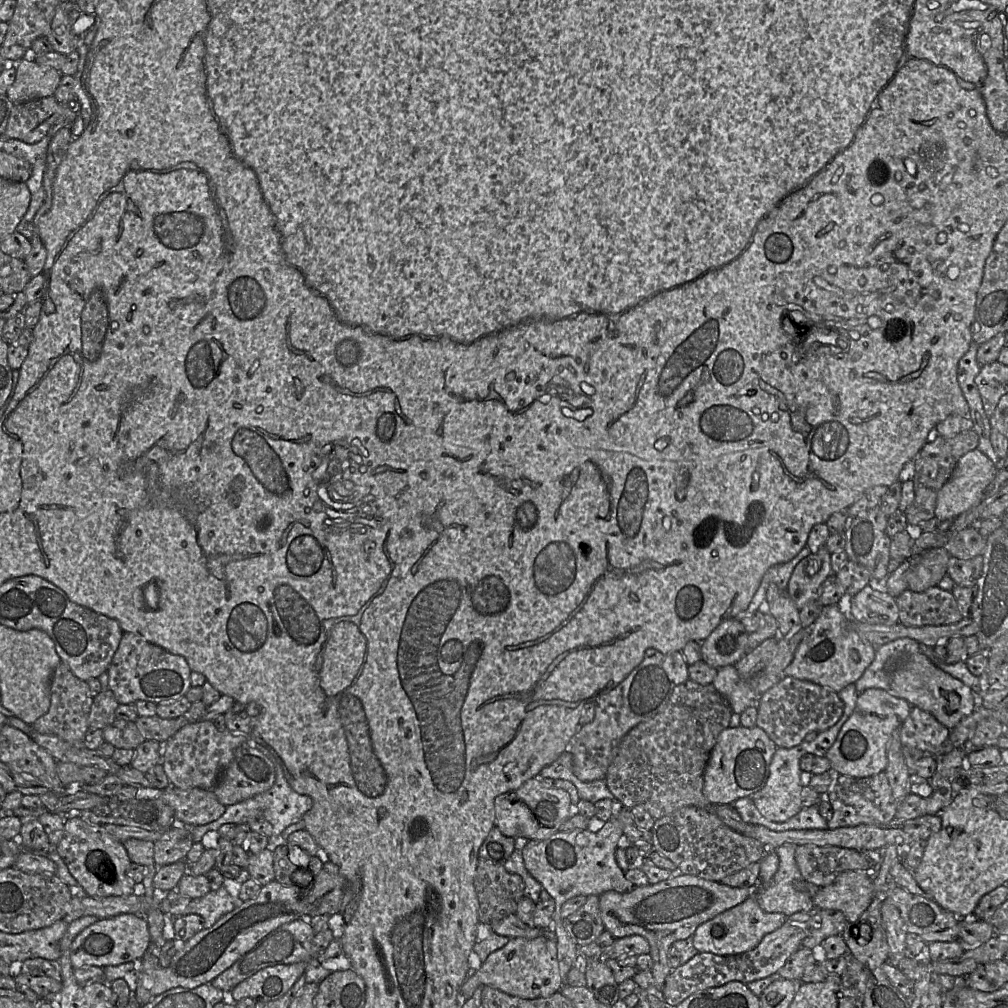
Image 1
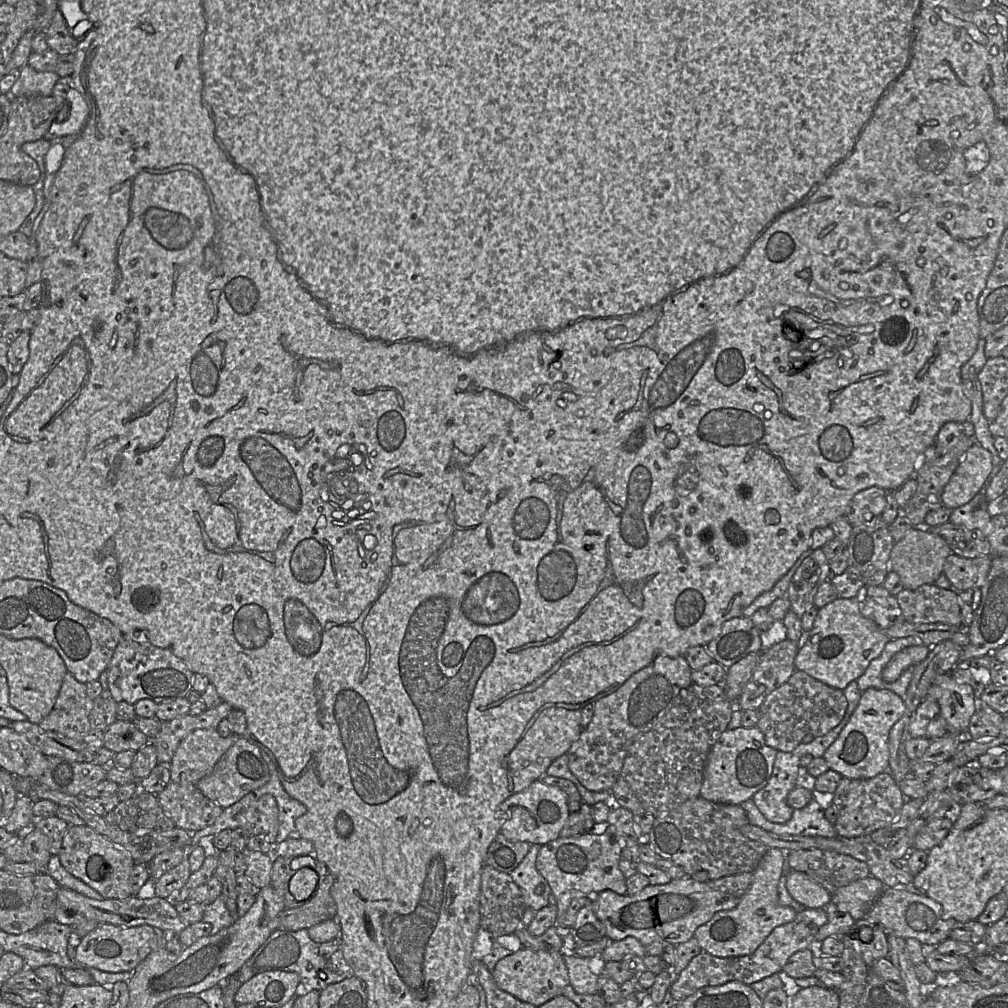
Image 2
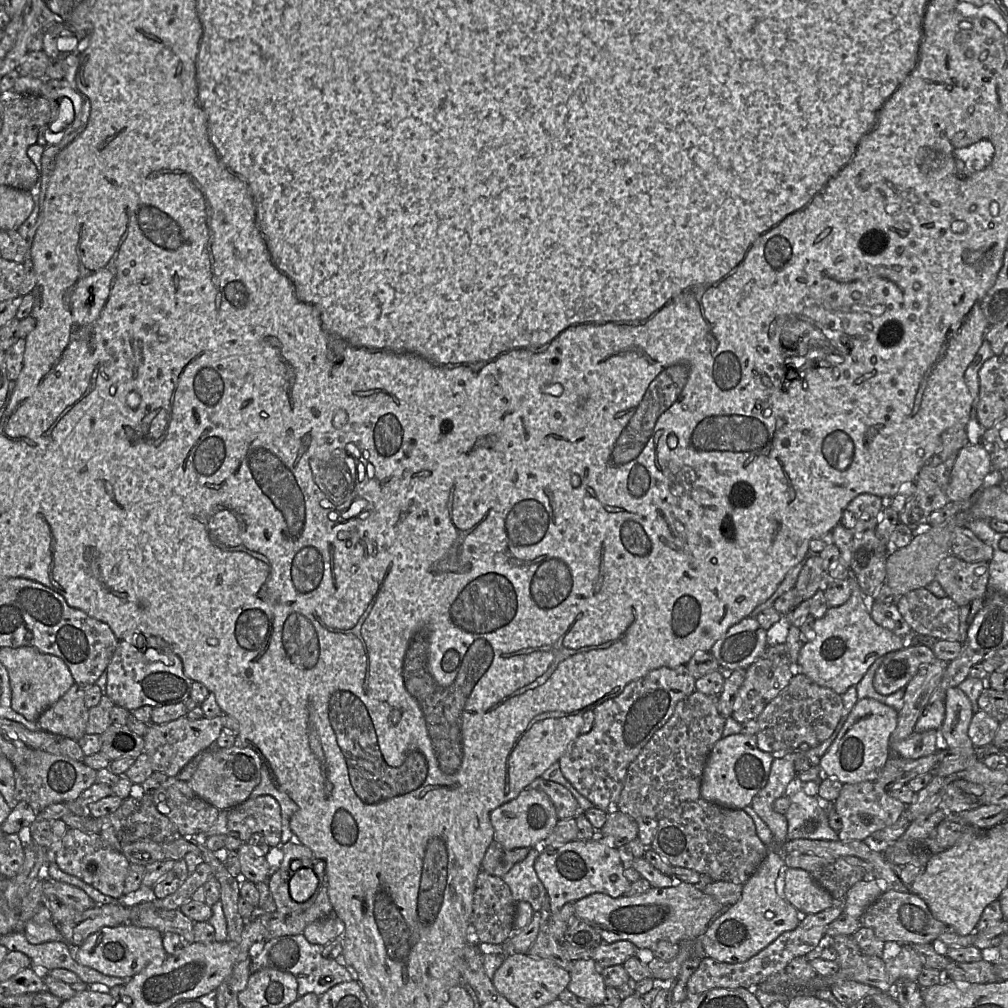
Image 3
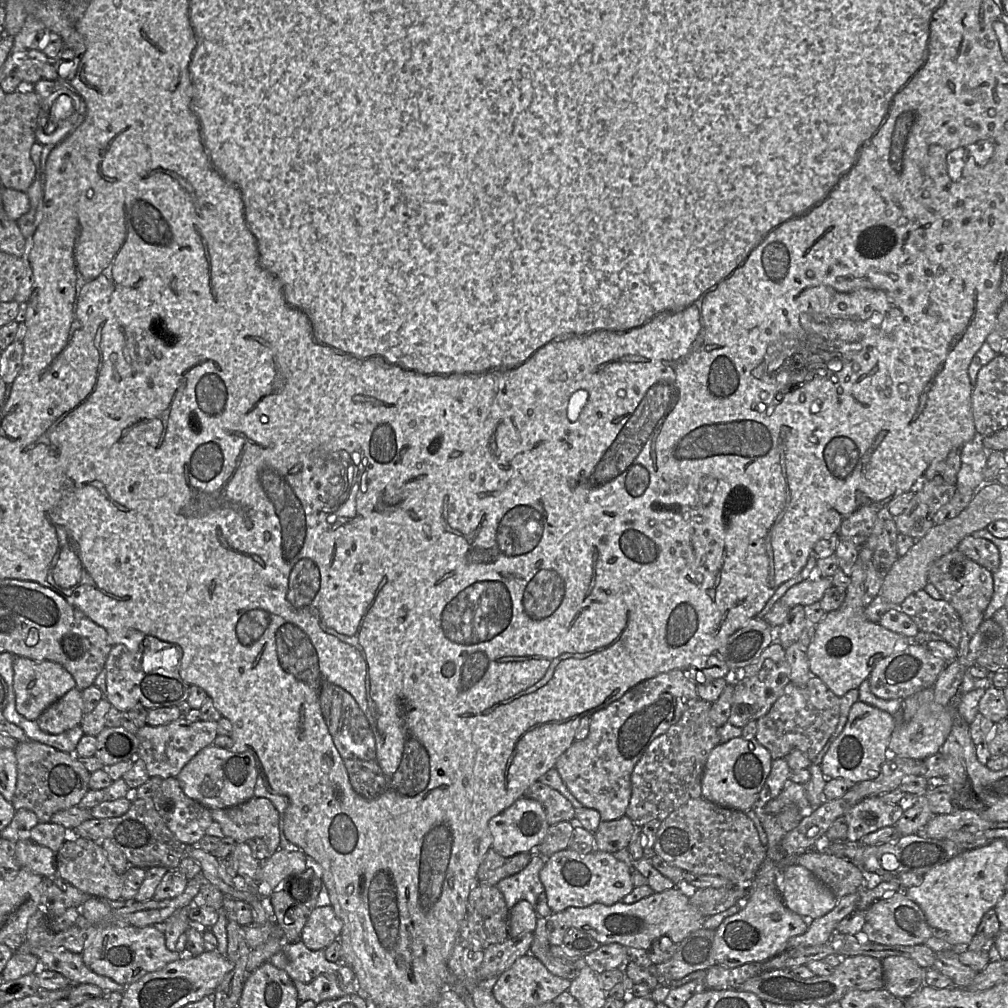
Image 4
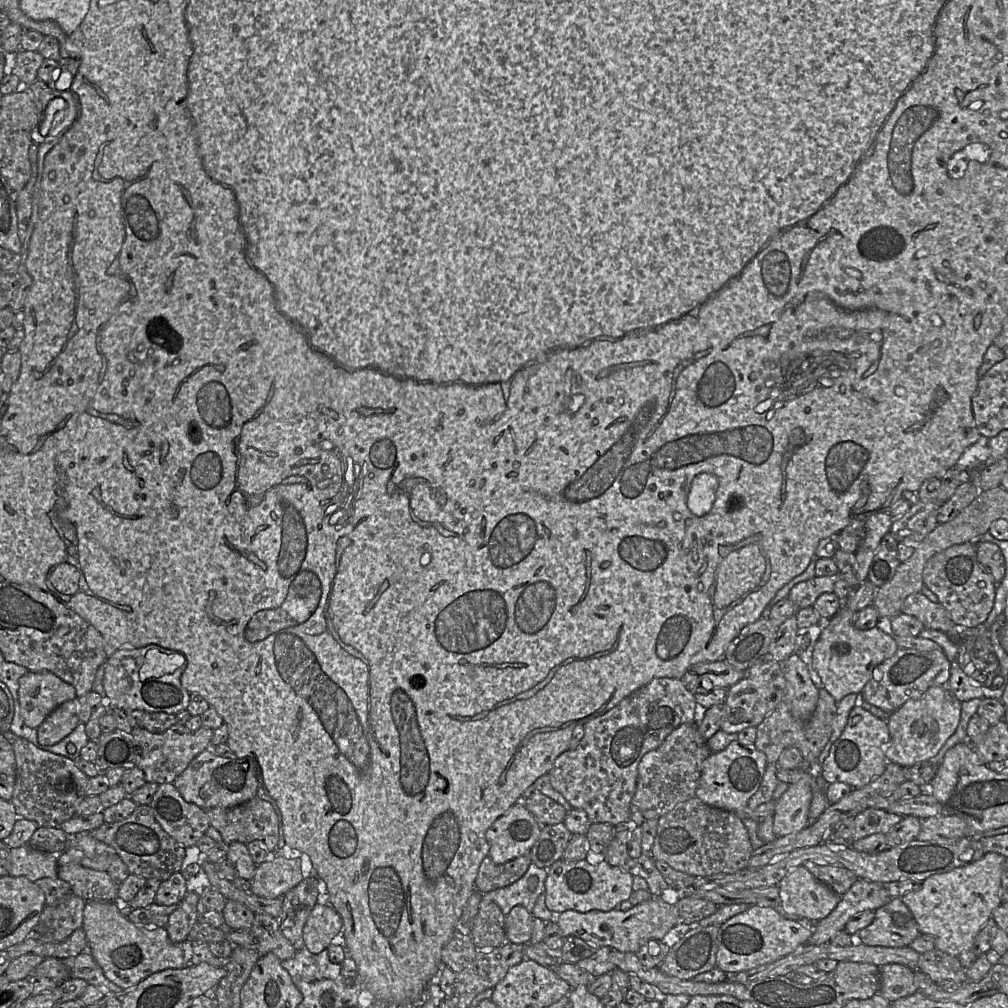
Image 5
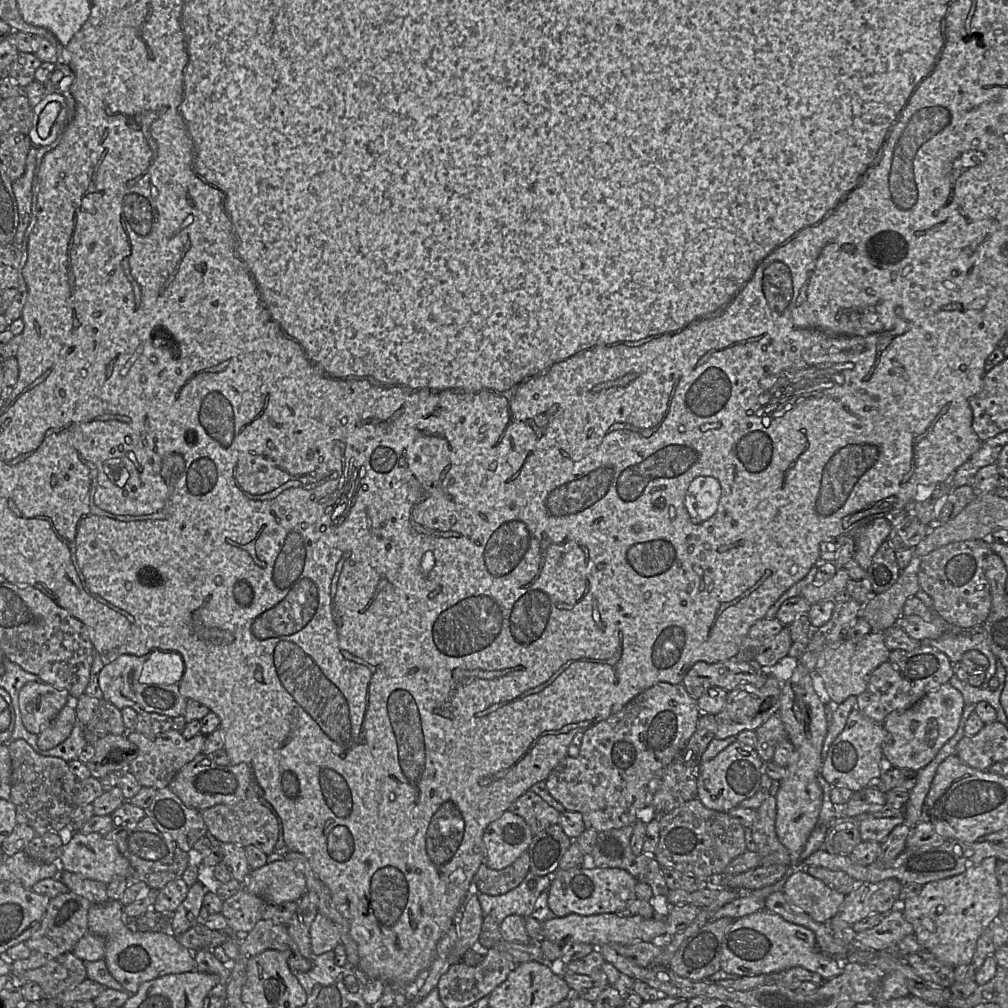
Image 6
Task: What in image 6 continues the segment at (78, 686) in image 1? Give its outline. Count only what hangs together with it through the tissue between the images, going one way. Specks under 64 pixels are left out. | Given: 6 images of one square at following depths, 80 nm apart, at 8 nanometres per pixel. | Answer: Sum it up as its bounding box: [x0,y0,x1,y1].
[38,698,78,750]

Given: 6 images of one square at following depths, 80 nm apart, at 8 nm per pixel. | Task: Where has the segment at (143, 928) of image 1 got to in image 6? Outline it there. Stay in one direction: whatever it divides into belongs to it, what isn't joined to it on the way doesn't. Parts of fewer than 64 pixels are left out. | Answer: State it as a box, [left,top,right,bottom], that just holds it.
[88,900,197,994]

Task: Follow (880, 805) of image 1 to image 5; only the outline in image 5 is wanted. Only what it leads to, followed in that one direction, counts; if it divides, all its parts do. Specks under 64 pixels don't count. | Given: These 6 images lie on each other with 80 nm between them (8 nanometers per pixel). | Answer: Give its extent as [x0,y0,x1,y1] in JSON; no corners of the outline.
[853,808,903,841]

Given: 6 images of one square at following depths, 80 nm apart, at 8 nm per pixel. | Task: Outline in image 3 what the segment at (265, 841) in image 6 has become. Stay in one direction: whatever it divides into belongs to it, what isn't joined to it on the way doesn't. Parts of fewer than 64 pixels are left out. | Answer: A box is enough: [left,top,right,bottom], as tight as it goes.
[227,795,282,847]

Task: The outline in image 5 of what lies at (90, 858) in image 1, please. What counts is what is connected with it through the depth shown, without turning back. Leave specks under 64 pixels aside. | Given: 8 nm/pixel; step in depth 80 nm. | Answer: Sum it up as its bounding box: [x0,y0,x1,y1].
[58,863,119,902]

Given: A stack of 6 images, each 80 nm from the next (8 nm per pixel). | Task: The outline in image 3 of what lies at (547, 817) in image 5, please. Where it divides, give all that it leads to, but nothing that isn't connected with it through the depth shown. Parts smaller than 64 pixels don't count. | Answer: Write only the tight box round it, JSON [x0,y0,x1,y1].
[526,777,580,820]

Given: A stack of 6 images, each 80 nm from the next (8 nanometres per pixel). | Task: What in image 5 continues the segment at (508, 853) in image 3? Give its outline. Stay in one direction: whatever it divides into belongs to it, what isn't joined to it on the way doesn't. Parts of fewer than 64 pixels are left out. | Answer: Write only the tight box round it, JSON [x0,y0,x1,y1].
[475,853,530,893]

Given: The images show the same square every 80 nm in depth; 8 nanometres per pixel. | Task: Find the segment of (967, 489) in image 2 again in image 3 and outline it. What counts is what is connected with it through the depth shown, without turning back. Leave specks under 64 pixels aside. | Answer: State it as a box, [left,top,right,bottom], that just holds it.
[946,443,1000,502]

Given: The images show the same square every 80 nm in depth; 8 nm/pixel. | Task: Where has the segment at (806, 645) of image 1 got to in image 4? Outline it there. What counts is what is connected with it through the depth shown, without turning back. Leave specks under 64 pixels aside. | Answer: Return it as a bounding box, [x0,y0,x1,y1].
[806,514,911,698]

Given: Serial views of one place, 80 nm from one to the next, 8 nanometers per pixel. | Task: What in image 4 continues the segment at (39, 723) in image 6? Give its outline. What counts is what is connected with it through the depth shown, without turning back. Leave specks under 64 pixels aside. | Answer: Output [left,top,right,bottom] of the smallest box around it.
[13,657,76,721]

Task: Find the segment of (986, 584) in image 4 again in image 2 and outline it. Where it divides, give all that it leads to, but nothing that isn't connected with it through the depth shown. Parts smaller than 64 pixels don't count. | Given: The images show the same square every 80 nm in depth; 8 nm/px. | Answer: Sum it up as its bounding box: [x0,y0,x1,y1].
[943,553,991,592]

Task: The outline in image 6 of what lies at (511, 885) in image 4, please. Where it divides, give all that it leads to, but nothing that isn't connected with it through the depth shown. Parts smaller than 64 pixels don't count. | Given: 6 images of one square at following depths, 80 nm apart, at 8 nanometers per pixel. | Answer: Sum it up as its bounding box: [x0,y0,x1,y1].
[477,871,554,925]

